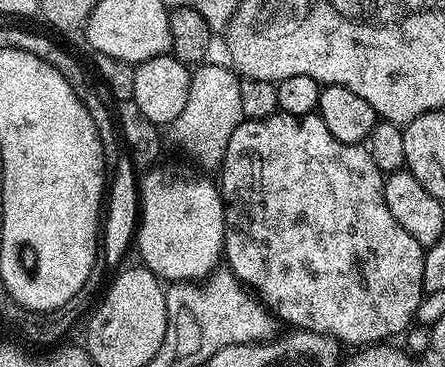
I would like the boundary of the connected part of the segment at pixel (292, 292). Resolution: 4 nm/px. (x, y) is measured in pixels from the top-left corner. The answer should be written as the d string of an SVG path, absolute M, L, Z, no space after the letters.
M278 111L269 118L248 120L246 118L233 130L233 138L229 138L229 146L223 155L221 173L221 195L223 197L223 256L226 267L238 280L247 285L280 321L283 320L295 330L320 332L322 336L330 336L332 340L354 346L370 346L378 342L387 342L390 336L402 337L416 319L419 303L424 298L423 291L423 258L425 249L416 240L409 238L401 226L397 226L397 218L389 214L389 206L385 206L383 193L384 173L377 170L373 158L363 144L346 144L337 142L333 134L329 134L329 126L317 114L294 116Z

